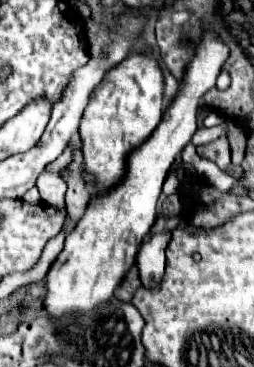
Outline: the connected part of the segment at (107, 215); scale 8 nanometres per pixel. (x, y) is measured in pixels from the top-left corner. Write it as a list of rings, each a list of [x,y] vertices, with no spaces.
[[[204,32],[202,40],[194,48],[194,56],[184,70],[184,80],[156,130],[150,134],[142,146],[134,148],[126,158],[126,174],[122,184],[110,188],[110,192],[98,192],[90,198],[90,204],[76,224],[76,228],[66,236],[66,246],[52,264],[46,280],[48,294],[44,298],[44,310],[48,316],[62,316],[76,310],[90,310],[114,296],[114,290],[122,282],[124,274],[134,264],[136,252],[158,216],[158,196],[162,184],[182,148],[190,142],[196,132],[196,116],[200,108],[200,98],[216,86],[216,78],[226,62],[230,48],[214,34]]]

